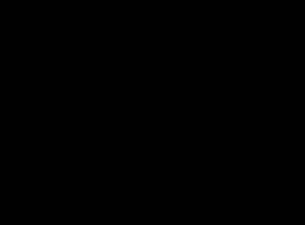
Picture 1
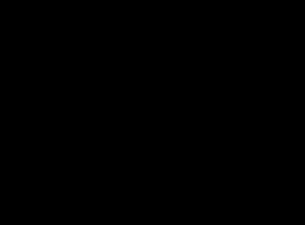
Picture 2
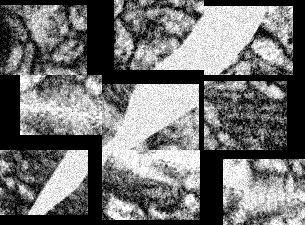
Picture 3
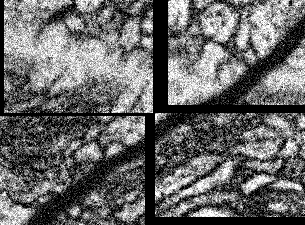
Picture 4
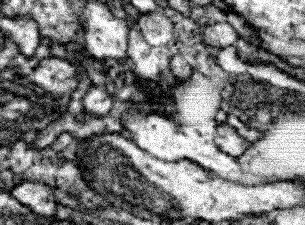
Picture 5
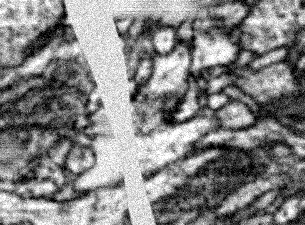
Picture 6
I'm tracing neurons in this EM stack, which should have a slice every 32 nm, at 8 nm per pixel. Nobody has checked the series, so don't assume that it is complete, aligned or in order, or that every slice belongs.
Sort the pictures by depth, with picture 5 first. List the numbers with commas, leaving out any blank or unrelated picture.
5, 6, 4, 3

